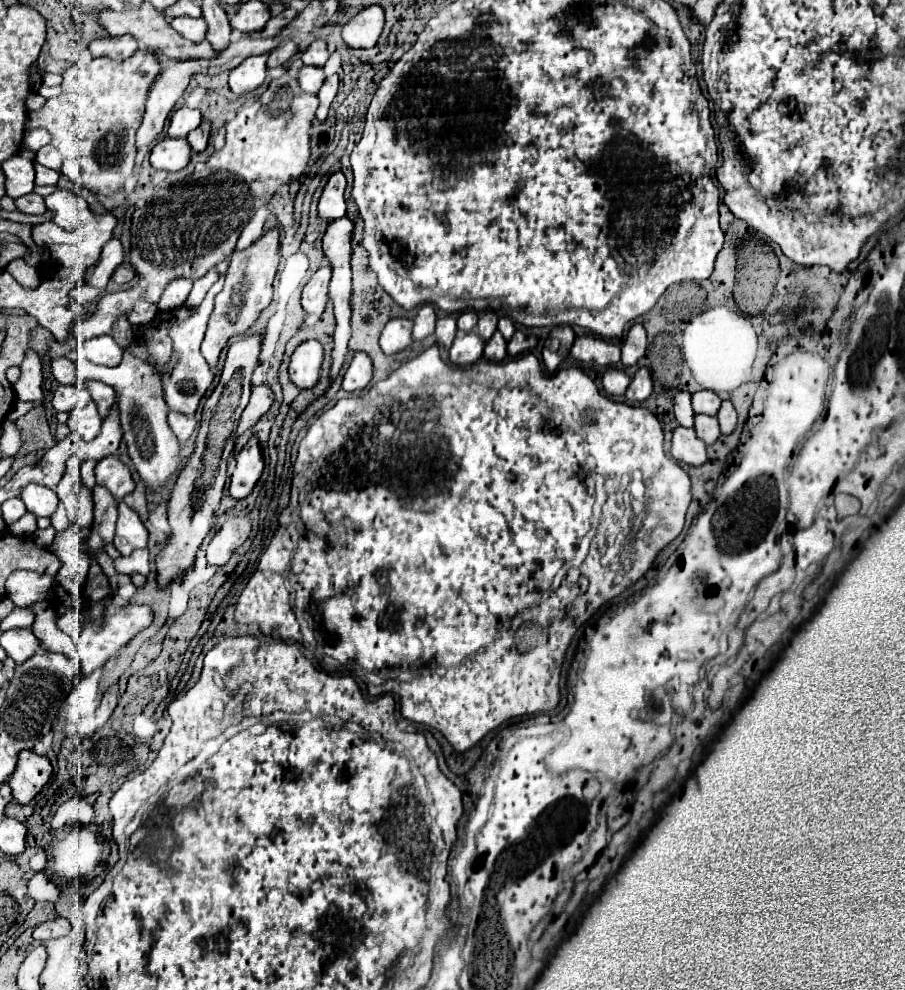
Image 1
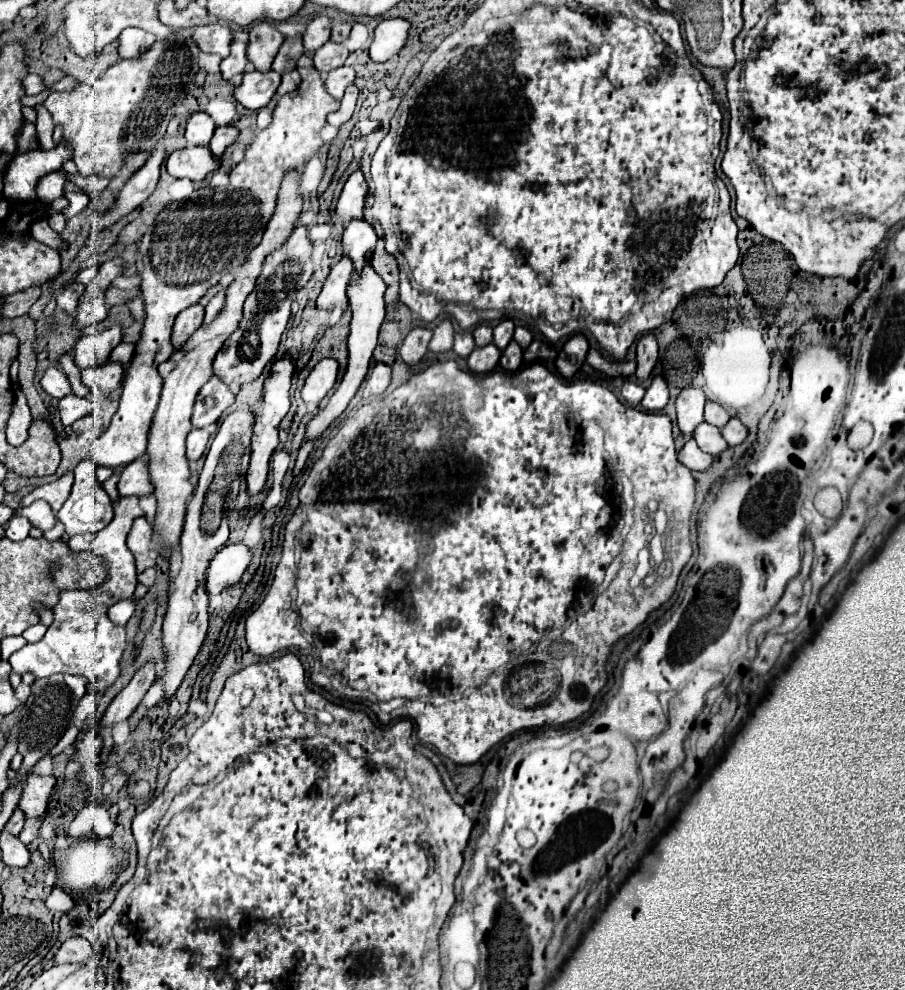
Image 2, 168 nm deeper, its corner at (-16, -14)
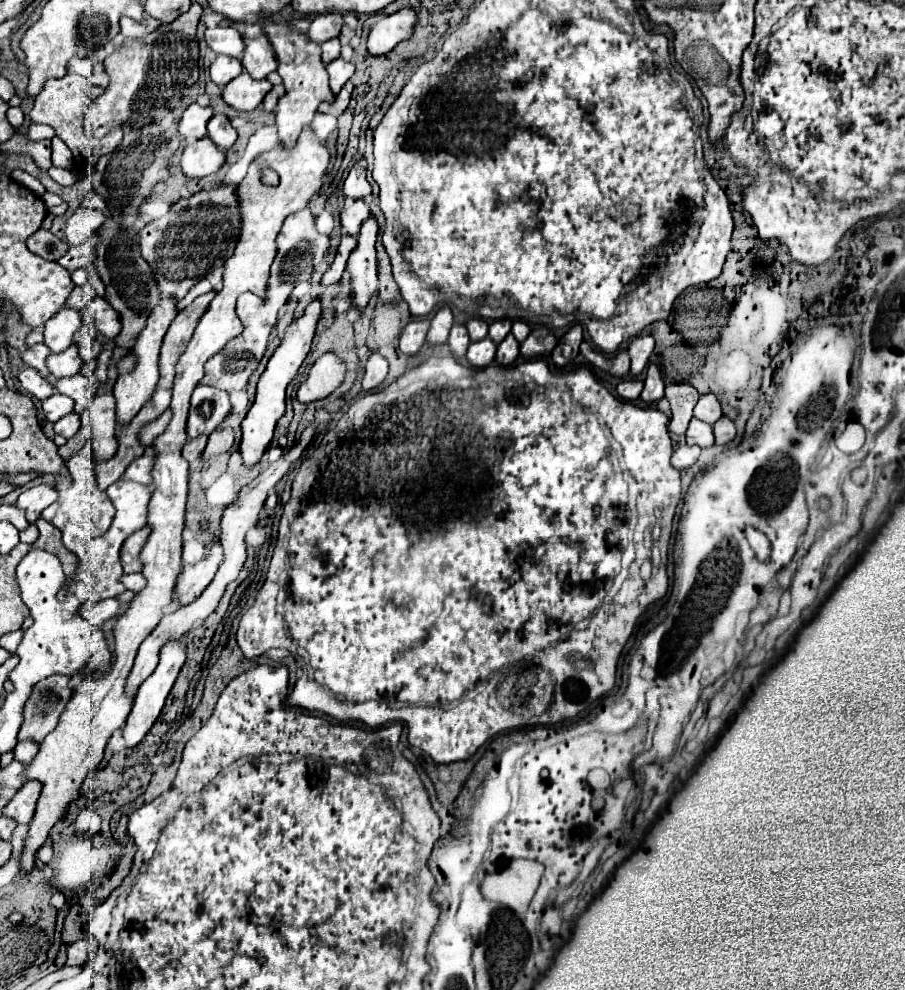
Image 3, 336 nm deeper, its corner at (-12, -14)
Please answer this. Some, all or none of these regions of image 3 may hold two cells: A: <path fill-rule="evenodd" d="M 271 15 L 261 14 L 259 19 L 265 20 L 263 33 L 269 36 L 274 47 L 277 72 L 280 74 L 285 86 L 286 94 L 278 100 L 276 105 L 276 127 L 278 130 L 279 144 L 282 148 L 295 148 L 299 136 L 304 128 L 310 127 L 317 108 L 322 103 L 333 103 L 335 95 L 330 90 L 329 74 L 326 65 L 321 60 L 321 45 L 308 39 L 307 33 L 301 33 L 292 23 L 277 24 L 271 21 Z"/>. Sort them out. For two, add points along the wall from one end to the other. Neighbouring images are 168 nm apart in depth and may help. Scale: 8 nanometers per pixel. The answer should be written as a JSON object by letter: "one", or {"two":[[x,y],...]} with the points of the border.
{"A":"one"}

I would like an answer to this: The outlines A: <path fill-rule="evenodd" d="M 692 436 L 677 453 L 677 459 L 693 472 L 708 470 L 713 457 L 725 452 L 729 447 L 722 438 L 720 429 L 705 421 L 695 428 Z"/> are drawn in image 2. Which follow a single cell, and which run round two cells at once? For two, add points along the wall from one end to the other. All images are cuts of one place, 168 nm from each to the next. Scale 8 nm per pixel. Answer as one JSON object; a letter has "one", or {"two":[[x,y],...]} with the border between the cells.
{"A":{"two":[[693,437],[697,445],[712,457]]}}

